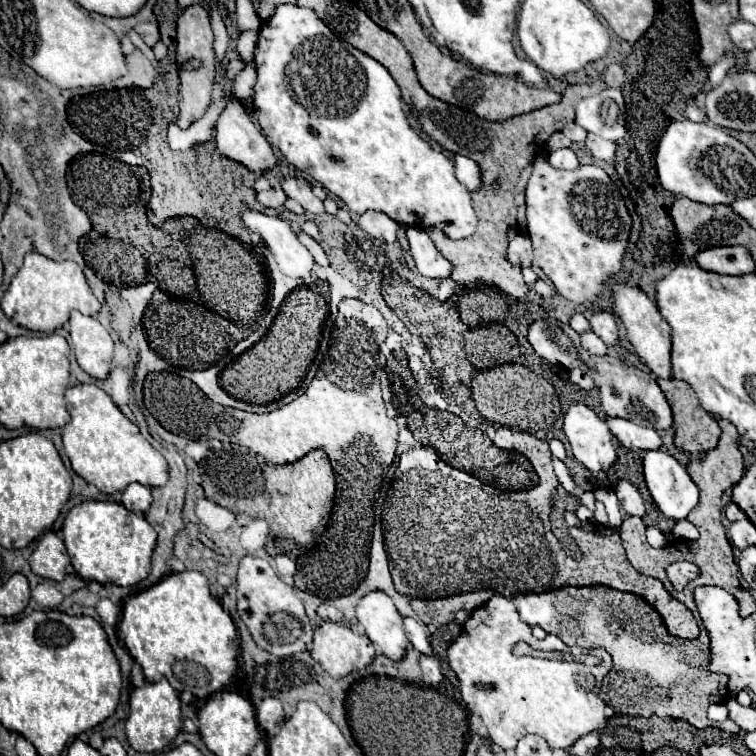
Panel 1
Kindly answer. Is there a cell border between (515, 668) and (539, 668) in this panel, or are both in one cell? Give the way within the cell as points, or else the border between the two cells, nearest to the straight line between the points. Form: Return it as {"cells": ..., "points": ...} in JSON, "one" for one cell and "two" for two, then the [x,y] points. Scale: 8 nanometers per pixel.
{"cells":"one","points":[[527,673]]}

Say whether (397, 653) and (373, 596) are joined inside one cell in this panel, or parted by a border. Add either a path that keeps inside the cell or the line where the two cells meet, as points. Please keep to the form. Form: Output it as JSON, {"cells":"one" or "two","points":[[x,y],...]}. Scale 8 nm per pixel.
{"cells":"one","points":[[381,625]]}

